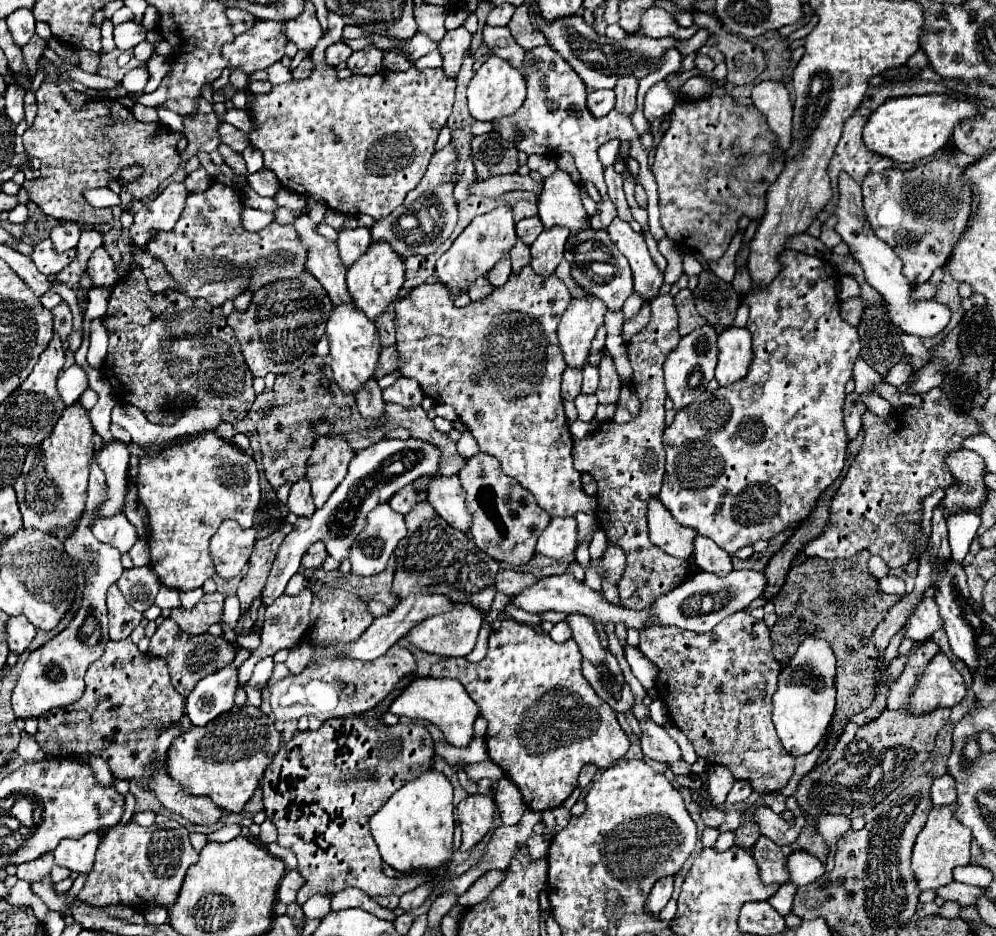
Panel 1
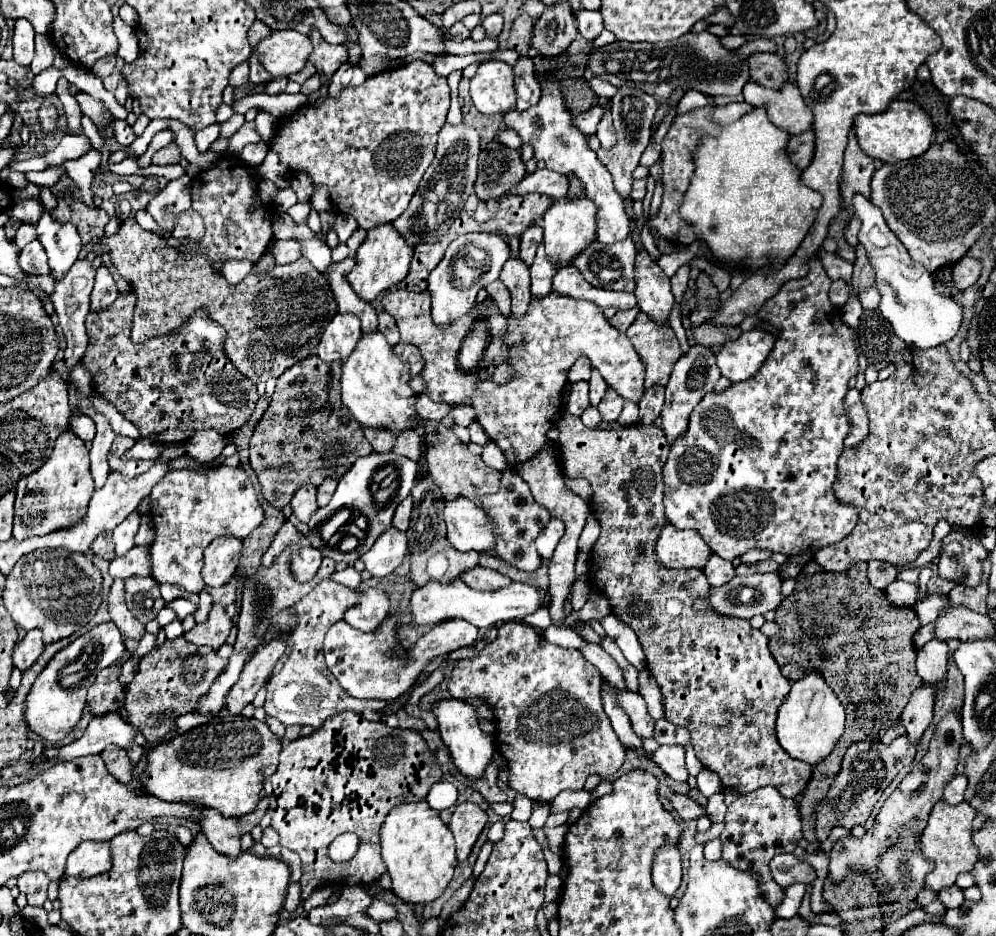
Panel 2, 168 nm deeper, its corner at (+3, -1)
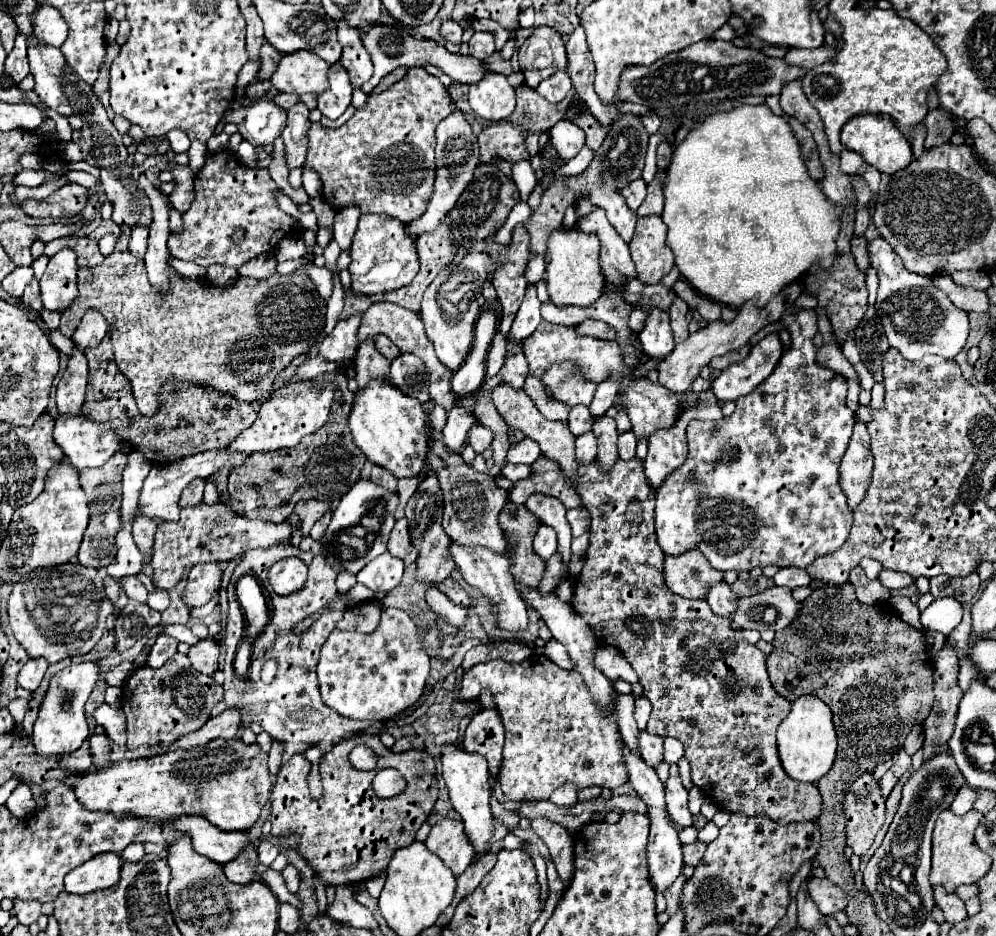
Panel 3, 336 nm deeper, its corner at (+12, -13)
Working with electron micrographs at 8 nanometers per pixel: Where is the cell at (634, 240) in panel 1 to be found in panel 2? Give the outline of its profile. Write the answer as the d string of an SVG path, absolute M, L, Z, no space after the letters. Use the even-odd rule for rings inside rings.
M637 252L635 296L639 300L641 312L651 316L651 320L659 324L669 324L669 314L675 304L671 284L647 252Z

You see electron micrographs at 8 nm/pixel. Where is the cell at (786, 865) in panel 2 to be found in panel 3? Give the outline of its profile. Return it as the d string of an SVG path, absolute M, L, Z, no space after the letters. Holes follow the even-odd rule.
M808 878L806 880L806 894L814 900L816 908L822 912L822 914L834 914L838 910L844 910L848 900L846 900L846 894L834 886L832 882L828 884L826 878Z

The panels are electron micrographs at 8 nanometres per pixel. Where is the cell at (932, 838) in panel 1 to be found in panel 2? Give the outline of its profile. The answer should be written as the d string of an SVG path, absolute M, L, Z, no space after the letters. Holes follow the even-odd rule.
M937 802L931 810L927 828L921 836L921 850L927 858L935 860L935 870L927 874L925 884L927 888L939 892L943 888L949 888L955 884L957 876L961 872L971 872L977 862L977 848L971 842L971 822L975 818L975 808L969 802L961 802L957 806L949 806L947 802Z

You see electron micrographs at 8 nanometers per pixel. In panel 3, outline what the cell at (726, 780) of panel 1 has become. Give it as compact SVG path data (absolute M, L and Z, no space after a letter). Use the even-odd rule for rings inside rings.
M708 820L708 822L706 822L706 826L698 832L698 840L706 842L706 844L708 844L708 842L712 842L716 836L718 836L718 826L716 826L712 820Z

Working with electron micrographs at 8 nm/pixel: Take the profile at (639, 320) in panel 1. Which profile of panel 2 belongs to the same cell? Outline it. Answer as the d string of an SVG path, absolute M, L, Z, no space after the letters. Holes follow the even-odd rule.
M631 308L631 310L619 310L609 322L611 322L611 326L615 326L617 330L621 330L621 332L625 332L631 324L633 324L633 320L637 318L637 314L639 314L639 308Z

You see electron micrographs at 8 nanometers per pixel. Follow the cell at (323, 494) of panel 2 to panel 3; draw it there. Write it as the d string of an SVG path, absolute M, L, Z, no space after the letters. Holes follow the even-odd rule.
M326 512L314 526L312 526L312 532L310 532L310 536L314 538L314 540L320 540L322 538L322 534L324 534L324 530L328 528L328 522L330 522L330 512Z

